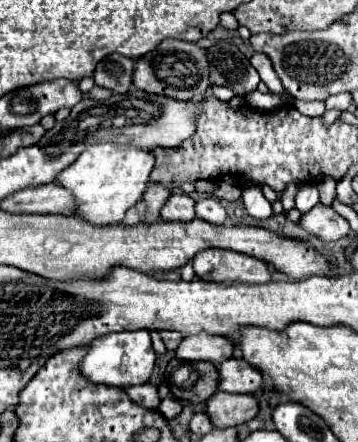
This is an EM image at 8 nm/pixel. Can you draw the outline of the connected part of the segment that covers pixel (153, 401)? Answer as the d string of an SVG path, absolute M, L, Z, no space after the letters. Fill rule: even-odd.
M144 383L144 385L136 385L136 387L126 387L128 395L132 397L134 403L142 405L142 407L158 407L160 405L160 395L158 395L158 387Z

